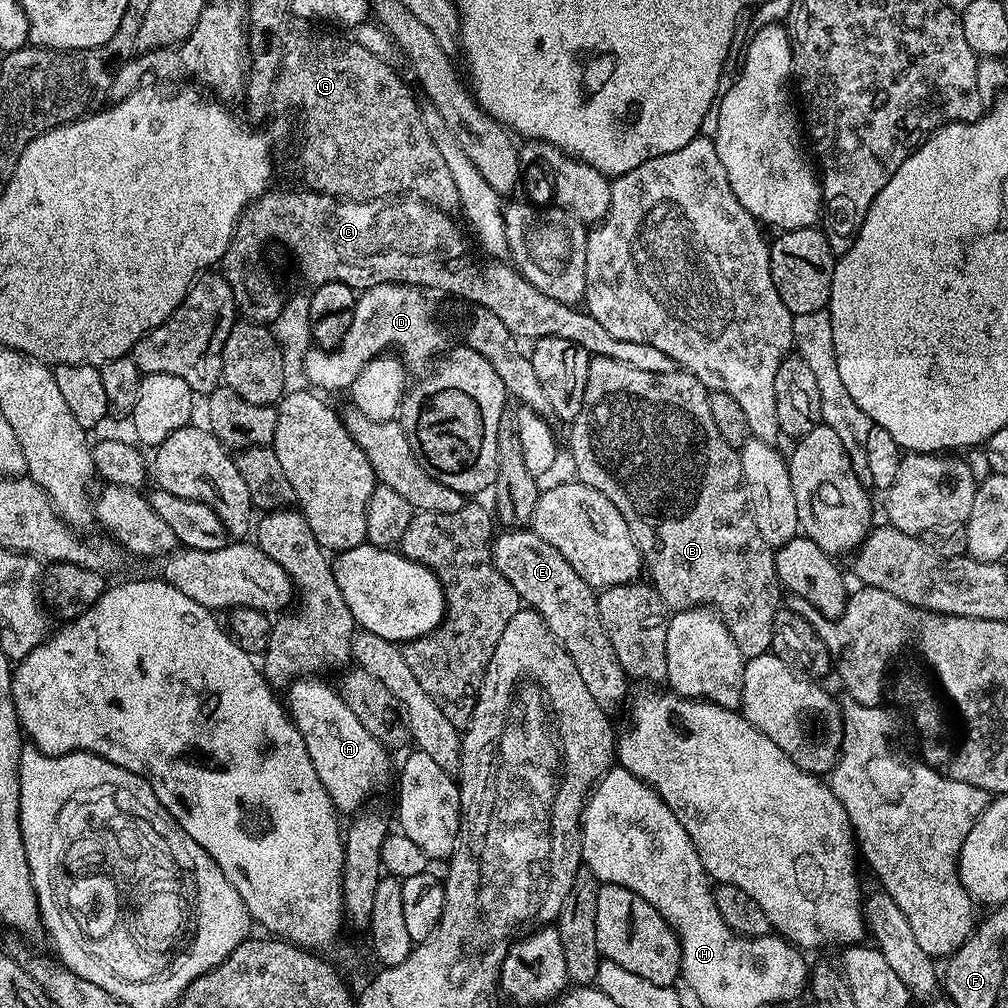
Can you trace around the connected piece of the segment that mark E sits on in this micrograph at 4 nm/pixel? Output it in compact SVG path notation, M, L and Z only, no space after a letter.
M505 529L501 533L493 537L490 545L495 568L514 586L521 601L539 613L549 632L570 654L590 696L604 711L614 711L618 703L627 699L630 680L602 627L595 589L575 573L554 546L532 529Z

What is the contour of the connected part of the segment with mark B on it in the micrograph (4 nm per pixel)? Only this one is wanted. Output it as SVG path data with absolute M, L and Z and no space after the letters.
M592 356L588 361L586 394L582 398L582 410L578 410L578 418L570 422L572 433L568 436L568 448L572 451L572 468L576 471L575 479L581 484L606 494L606 498L610 498L610 502L618 506L618 514L626 518L626 526L630 526L630 534L640 551L647 579L656 589L665 606L670 610L701 606L715 610L722 618L726 630L730 630L730 638L738 642L738 650L744 657L760 656L771 649L774 614L778 614L782 607L782 596L780 600L782 589L776 573L776 553L762 539L762 534L758 534L758 526L752 517L751 508L748 507L748 494L744 490L739 451L732 448L730 442L722 438L722 434L718 434L718 426L714 426L714 417L710 415L709 391L709 388L697 376L683 370L652 374L650 370L634 370L634 366L626 362L618 362L614 358Z

